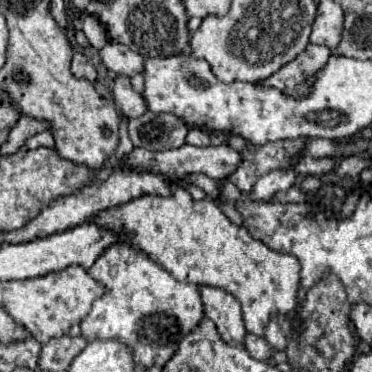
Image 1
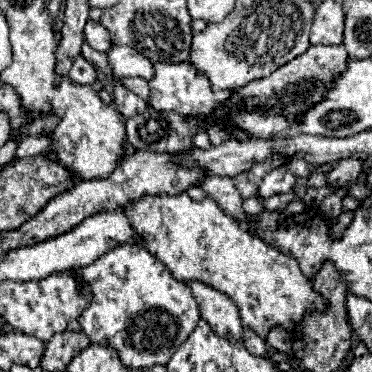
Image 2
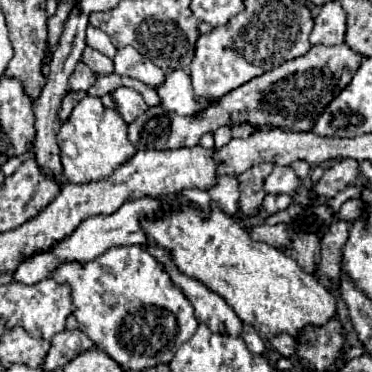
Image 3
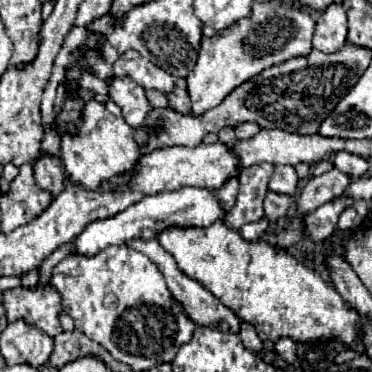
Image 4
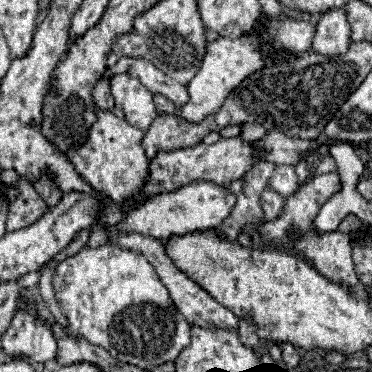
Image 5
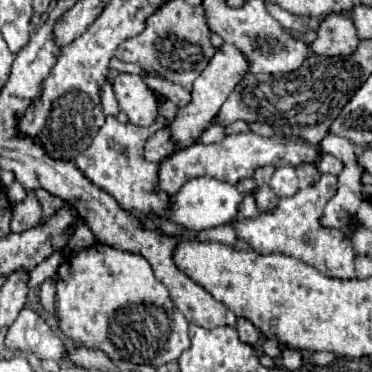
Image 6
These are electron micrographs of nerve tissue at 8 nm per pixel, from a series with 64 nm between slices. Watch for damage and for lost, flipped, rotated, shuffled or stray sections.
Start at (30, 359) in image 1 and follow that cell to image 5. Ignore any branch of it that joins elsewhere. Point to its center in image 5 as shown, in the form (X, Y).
(28, 337)

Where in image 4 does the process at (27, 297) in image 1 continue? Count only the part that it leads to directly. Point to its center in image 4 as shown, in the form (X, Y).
(42, 305)

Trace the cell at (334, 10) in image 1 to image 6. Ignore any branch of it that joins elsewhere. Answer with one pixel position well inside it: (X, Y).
(337, 37)

